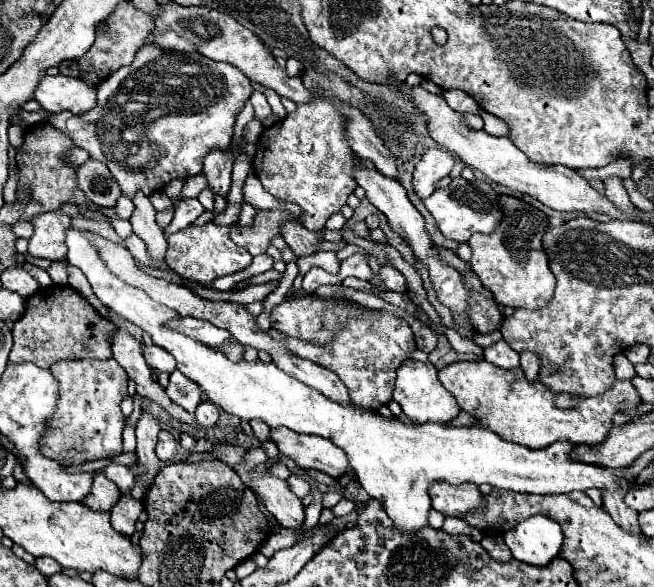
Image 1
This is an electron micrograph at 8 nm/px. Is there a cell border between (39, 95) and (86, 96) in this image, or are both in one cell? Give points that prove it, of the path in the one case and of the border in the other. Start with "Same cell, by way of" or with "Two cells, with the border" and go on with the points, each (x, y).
Same cell, by way of (62, 96)

